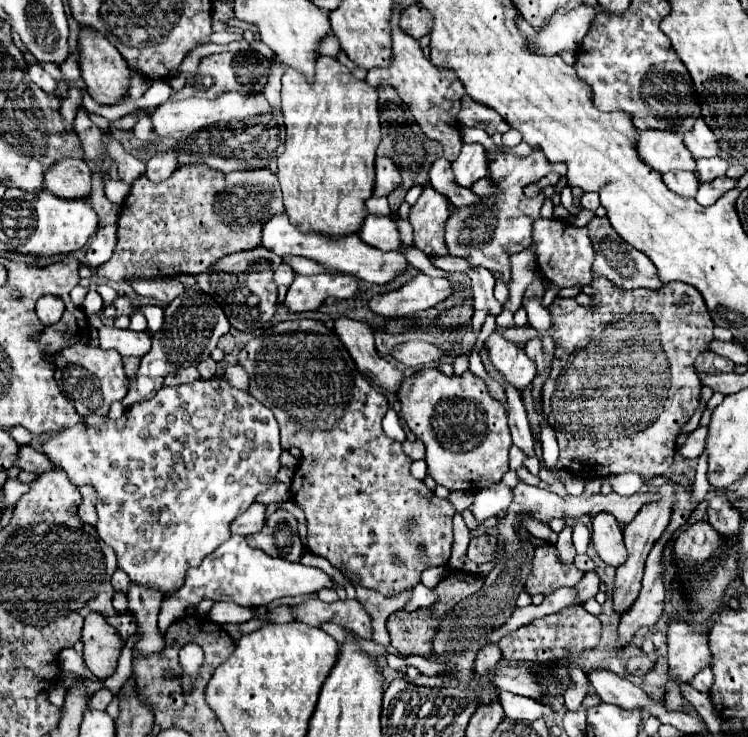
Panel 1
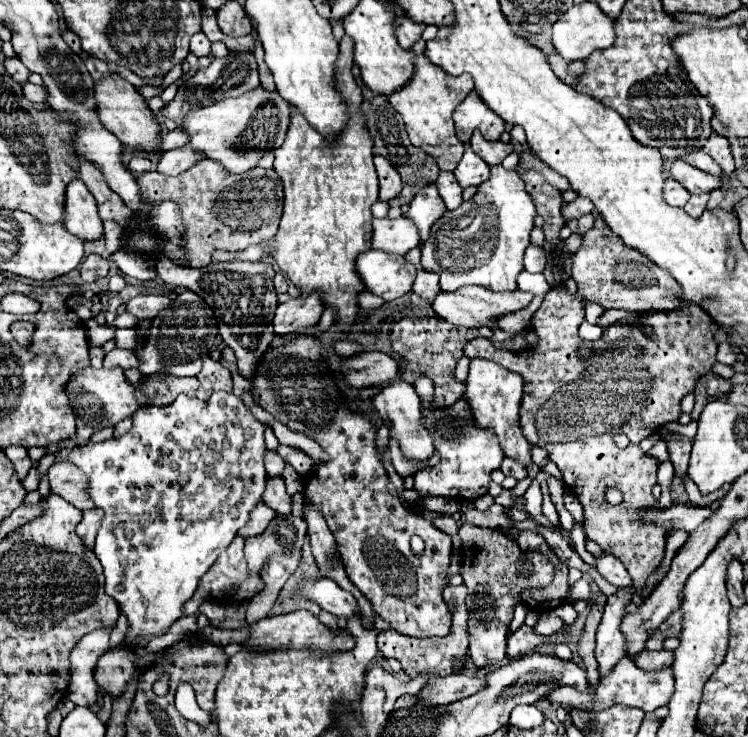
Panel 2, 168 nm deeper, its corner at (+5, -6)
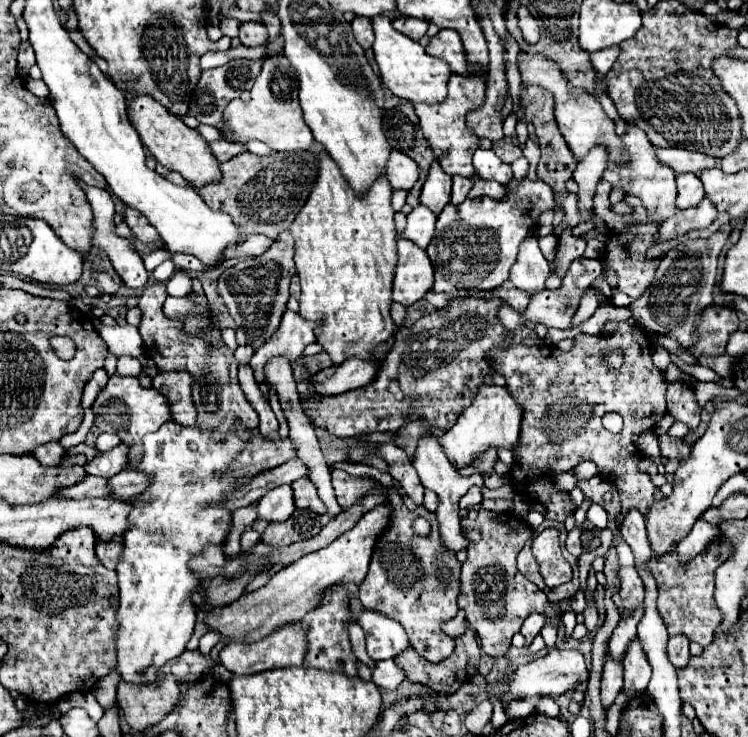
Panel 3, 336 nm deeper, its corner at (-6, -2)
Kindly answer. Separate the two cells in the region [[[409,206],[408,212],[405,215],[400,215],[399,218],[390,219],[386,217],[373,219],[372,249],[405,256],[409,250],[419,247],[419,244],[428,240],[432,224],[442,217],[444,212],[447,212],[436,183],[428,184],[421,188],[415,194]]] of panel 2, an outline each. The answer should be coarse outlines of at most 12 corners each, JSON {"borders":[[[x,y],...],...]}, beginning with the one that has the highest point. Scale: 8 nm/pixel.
{"borders":[[[436,183],[415,194],[405,215],[423,243],[447,208]],[[406,215],[373,219],[372,249],[405,256],[421,244]]]}

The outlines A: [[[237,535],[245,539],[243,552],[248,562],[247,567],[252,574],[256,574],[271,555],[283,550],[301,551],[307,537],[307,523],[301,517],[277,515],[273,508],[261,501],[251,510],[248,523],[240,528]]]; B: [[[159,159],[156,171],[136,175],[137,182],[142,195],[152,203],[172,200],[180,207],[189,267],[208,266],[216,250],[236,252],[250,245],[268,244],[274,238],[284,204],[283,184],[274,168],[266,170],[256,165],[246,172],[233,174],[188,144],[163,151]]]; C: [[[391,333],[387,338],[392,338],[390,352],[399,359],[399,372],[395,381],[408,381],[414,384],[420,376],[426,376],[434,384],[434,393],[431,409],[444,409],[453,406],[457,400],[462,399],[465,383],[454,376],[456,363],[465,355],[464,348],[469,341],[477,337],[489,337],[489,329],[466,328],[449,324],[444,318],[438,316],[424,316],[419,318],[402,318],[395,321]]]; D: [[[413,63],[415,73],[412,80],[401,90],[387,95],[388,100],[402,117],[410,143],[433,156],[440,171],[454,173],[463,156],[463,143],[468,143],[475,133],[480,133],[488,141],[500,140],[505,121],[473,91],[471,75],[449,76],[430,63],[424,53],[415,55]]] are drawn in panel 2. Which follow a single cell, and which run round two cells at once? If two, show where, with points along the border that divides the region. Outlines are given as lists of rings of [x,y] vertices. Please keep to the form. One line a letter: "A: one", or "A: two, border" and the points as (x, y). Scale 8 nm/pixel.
A: two, border (277, 515), (262, 531), (245, 539)
B: two, border (206, 159), (201, 159), (175, 175), (156, 171)
C: one
D: two, border (473, 91), (461, 101), (452, 113), (455, 135), (463, 142)

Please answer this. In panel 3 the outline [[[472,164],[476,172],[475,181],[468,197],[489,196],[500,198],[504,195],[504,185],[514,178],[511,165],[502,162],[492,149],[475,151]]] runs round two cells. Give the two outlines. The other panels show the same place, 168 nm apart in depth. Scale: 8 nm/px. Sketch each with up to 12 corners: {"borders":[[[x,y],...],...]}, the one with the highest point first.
{"borders":[[[492,149],[475,151],[475,178],[506,185],[514,178],[511,165]],[[475,178],[468,197],[500,198],[504,185]]]}

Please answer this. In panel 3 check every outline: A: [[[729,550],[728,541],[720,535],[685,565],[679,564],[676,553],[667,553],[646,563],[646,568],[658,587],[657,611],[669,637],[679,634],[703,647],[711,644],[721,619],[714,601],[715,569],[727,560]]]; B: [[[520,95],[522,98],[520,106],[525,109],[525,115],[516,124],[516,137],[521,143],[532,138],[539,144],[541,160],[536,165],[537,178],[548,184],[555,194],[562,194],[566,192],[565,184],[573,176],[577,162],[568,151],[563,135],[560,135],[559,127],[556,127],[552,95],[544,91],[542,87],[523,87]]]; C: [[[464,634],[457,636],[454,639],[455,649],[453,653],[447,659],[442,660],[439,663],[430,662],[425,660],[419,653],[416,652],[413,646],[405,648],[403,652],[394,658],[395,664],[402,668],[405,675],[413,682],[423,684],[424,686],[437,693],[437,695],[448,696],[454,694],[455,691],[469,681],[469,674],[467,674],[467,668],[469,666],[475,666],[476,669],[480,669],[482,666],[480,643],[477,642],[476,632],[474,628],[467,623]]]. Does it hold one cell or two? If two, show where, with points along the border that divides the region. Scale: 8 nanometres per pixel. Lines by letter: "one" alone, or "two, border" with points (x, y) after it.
A: one
B: one
C: one

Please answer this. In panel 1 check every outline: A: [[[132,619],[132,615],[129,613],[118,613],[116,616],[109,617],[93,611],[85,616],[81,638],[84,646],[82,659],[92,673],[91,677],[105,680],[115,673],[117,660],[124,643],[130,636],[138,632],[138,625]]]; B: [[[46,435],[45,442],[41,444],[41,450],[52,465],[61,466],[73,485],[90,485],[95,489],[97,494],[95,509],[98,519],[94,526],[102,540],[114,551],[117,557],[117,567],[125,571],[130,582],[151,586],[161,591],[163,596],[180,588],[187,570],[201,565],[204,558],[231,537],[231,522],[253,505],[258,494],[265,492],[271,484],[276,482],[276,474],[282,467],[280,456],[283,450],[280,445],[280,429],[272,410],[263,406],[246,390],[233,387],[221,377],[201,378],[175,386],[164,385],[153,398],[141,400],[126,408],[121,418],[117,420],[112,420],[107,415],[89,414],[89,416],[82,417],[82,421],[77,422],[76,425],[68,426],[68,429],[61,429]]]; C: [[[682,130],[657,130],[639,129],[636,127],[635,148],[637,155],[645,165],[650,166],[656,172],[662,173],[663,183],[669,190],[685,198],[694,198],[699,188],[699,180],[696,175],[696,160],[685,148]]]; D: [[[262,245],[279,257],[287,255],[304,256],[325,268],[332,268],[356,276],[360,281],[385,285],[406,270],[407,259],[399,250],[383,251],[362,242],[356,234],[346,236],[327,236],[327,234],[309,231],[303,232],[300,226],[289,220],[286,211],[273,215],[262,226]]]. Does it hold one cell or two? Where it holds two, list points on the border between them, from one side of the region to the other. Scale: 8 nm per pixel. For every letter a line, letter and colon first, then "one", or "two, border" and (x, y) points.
A: two, border (108, 616), (106, 620), (124, 642)
B: one
C: two, border (695, 171), (672, 169), (662, 173)
D: one

